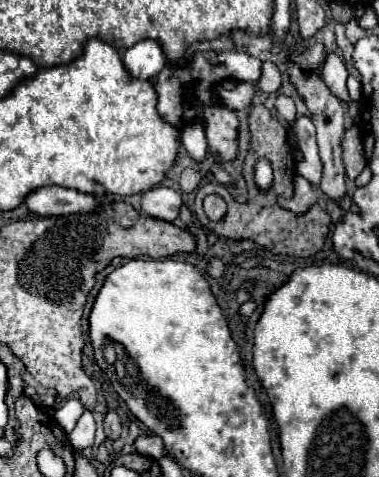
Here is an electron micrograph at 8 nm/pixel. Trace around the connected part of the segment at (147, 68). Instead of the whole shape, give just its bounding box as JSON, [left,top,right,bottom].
[123,40,167,80]

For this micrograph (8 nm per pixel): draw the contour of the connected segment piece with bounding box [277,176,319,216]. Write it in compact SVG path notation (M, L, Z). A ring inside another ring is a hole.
M301 176L295 178L295 194L293 194L293 198L289 198L289 200L277 198L277 204L281 208L285 208L285 210L289 210L289 212L293 212L297 216L303 216L305 212L309 212L309 208L315 206L317 202L319 200L317 200L317 194L313 192L311 184Z

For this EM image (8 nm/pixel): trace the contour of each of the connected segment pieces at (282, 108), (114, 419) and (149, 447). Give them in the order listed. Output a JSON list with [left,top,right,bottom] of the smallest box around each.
[[277,96,295,122],[103,408,121,440],[135,436,163,460]]

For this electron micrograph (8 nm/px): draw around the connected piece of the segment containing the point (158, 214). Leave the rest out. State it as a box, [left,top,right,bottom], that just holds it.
[141,186,181,222]

